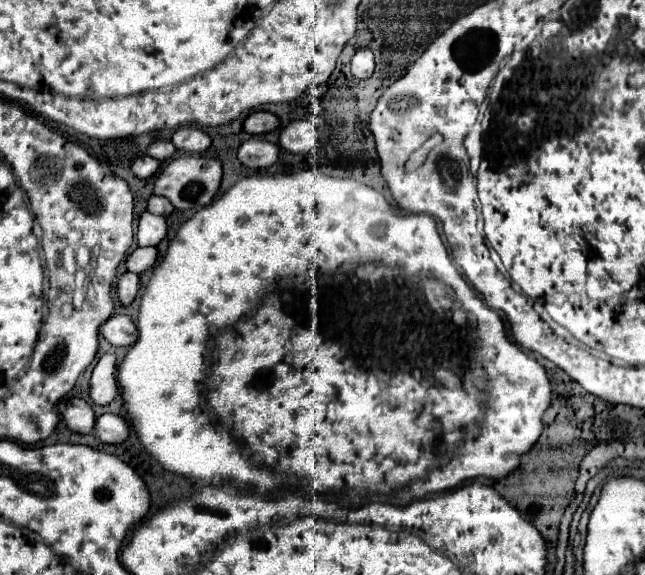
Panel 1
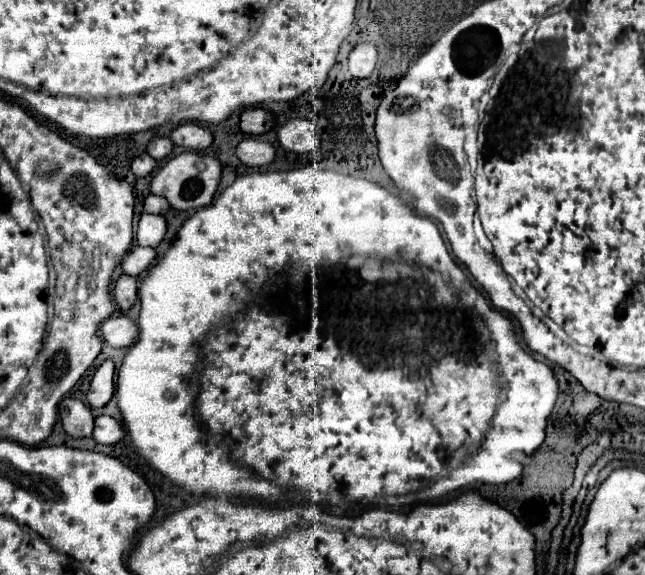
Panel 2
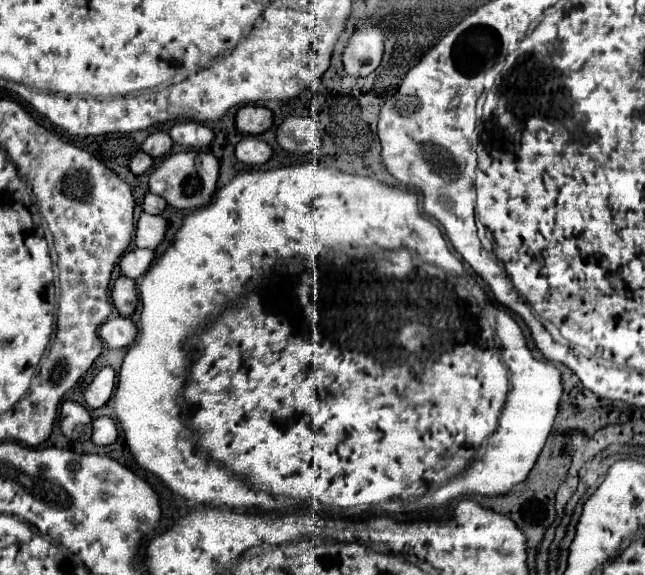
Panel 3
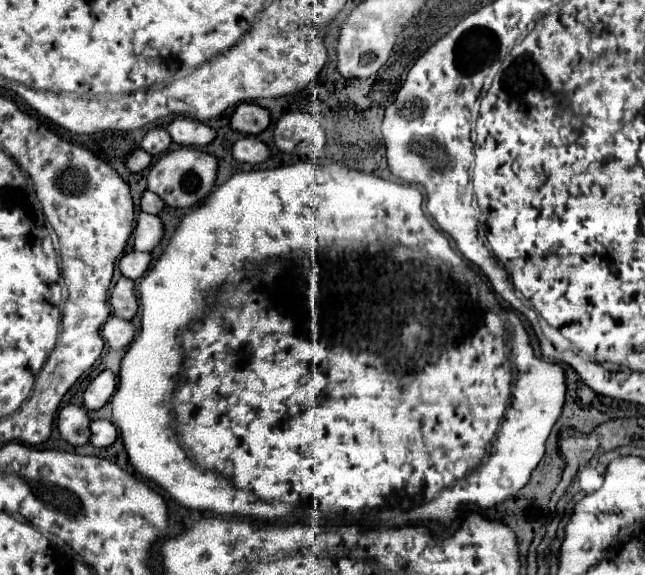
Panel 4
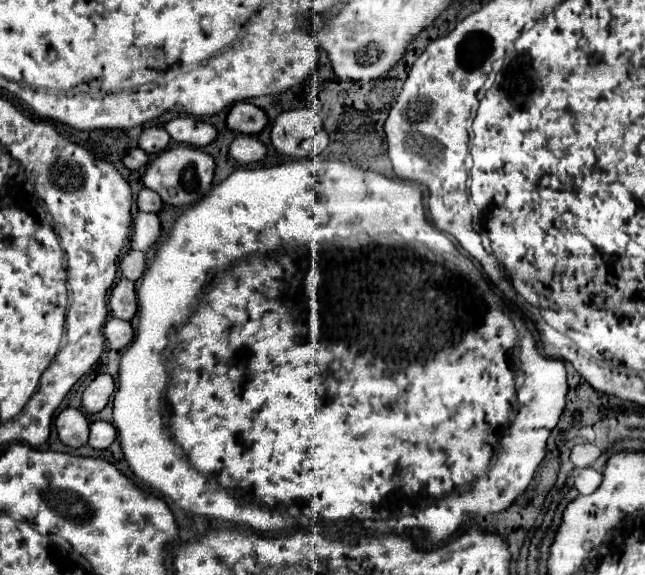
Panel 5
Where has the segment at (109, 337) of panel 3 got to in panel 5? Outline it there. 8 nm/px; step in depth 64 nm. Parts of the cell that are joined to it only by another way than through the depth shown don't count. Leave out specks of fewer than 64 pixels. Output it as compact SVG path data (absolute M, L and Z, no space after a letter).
M110 318L104 326L104 338L108 340L108 346L114 350L122 350L126 348L132 338L134 338L134 330L130 326L130 322L126 320L118 320L118 318Z

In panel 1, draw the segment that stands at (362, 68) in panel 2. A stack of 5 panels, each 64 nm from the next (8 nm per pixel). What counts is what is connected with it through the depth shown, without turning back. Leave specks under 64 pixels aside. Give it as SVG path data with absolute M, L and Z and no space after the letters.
M370 48L356 50L356 54L350 60L350 66L352 66L354 78L358 78L358 80L370 78L372 72L374 72L374 54L372 54L372 50Z

